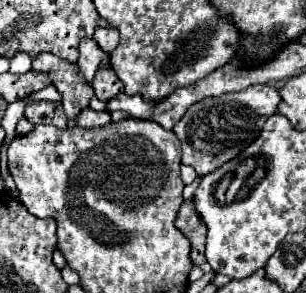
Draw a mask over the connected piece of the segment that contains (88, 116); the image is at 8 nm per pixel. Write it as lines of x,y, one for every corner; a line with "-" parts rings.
86,108
86,110
82,110
82,114
78,116
76,122
82,128
98,128
98,126
110,124
112,118
110,118
110,112
94,112
94,110

